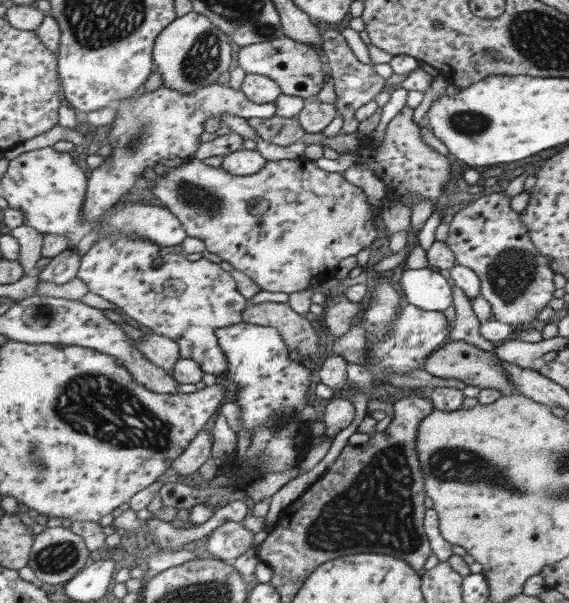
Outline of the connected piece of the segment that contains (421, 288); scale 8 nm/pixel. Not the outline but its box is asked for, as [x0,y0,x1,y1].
[399,268,451,311]

